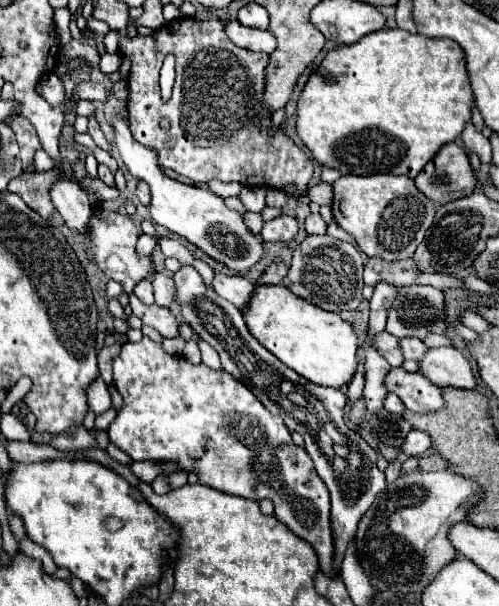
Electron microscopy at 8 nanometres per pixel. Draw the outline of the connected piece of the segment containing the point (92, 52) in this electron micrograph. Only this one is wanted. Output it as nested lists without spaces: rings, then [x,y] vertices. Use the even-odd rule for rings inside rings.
[[[85,28],[85,30],[81,30],[81,34],[83,34],[81,40],[75,40],[75,38],[73,38],[73,40],[69,42],[69,46],[63,46],[63,48],[61,48],[61,60],[67,62],[67,60],[73,60],[73,58],[83,58],[83,60],[87,60],[91,66],[99,64],[97,42],[95,42],[93,36],[89,36],[91,30]]]

